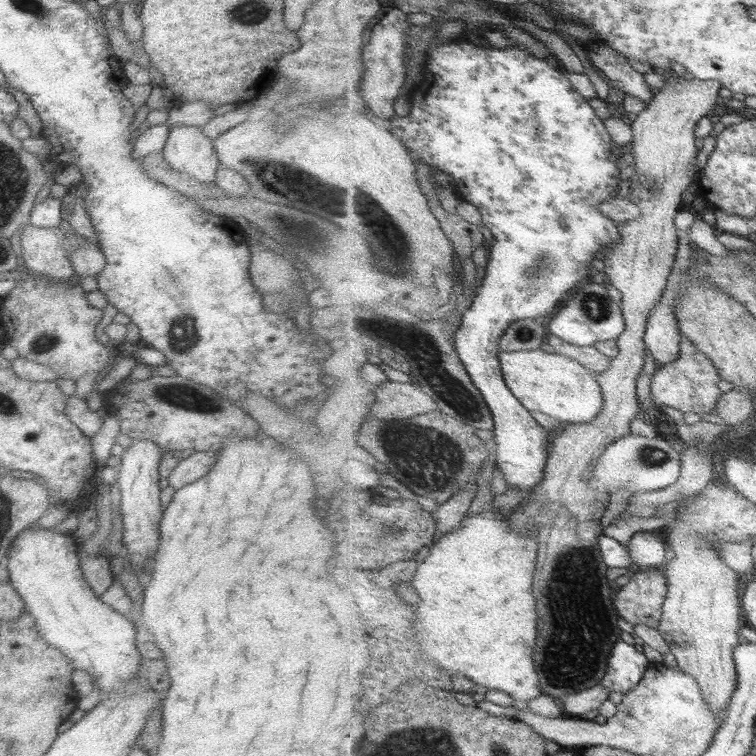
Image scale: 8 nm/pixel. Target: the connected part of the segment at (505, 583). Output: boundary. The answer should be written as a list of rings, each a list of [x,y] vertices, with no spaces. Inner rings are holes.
[[[492,510],[469,514],[458,532],[440,536],[430,550],[430,556],[420,564],[416,576],[412,578],[422,600],[415,611],[415,631],[422,646],[420,650],[428,658],[436,660],[450,676],[464,674],[489,690],[510,693],[519,704],[527,705],[545,694],[534,656],[540,624],[538,600],[534,596],[534,576],[541,541],[520,538],[510,530],[514,530],[510,515]]]

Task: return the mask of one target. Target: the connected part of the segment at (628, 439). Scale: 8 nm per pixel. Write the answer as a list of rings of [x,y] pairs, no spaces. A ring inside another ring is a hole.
[[[632,433],[608,448],[600,459],[598,467],[594,469],[594,479],[590,484],[600,492],[610,492],[610,494],[620,490],[630,490],[634,495],[654,492],[676,484],[682,476],[683,466],[683,454],[674,440],[663,434],[650,438]]]

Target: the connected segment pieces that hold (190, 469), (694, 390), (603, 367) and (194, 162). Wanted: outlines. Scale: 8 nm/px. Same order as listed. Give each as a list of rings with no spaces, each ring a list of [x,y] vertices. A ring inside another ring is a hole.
[[[197,451],[174,466],[174,470],[168,476],[168,484],[178,490],[178,488],[202,478],[206,472],[210,472],[210,468],[214,466],[214,460],[218,460],[217,452]]]
[[[686,335],[682,338],[682,356],[678,362],[664,364],[653,378],[654,400],[658,402],[659,407],[671,406],[684,412],[698,412],[707,414],[712,412],[718,406],[720,398],[724,396],[724,390],[720,388],[720,382],[723,377],[714,361],[708,355],[702,353],[697,345]]]
[[[553,333],[550,334],[550,344],[546,344],[552,351],[558,350],[566,356],[572,356],[574,360],[578,360],[584,363],[589,370],[592,370],[596,374],[604,373],[609,371],[610,365],[614,358],[604,354],[595,347],[582,347],[571,344],[562,338],[559,338]]]
[[[180,124],[174,126],[174,128],[170,127],[170,134],[168,134],[168,140],[166,140],[166,146],[162,148],[161,152],[164,160],[166,160],[170,167],[190,174],[192,178],[202,184],[215,184],[216,170],[218,170],[221,162],[214,148],[213,140],[203,133],[202,128],[190,124],[186,126]]]

